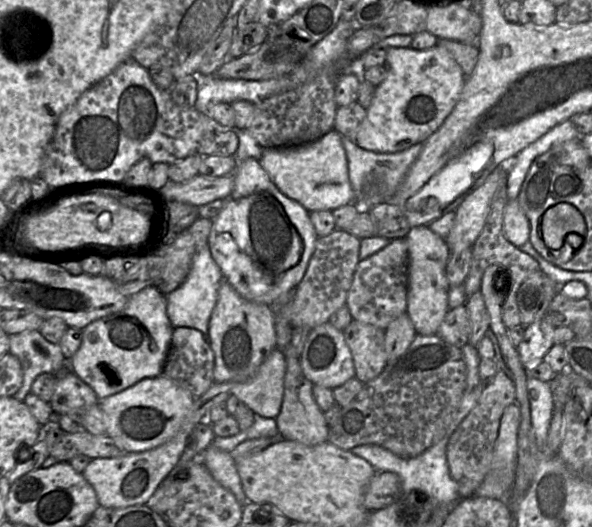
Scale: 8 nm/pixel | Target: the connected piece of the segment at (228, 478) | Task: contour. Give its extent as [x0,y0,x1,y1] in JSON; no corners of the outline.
[204,443,248,506]

